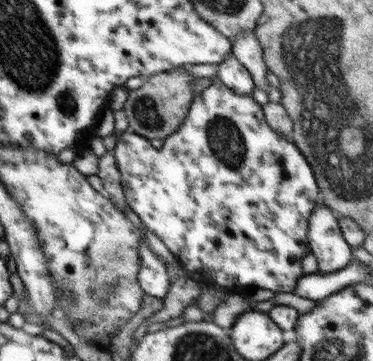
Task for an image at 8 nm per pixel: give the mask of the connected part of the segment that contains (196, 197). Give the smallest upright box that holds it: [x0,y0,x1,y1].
[111,76,320,293]

